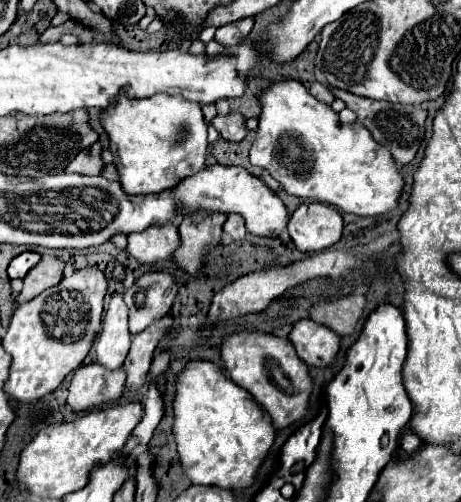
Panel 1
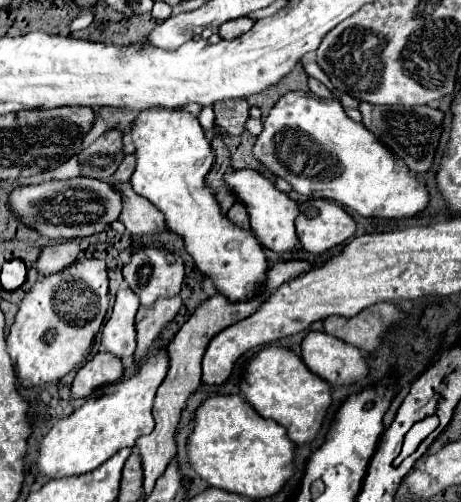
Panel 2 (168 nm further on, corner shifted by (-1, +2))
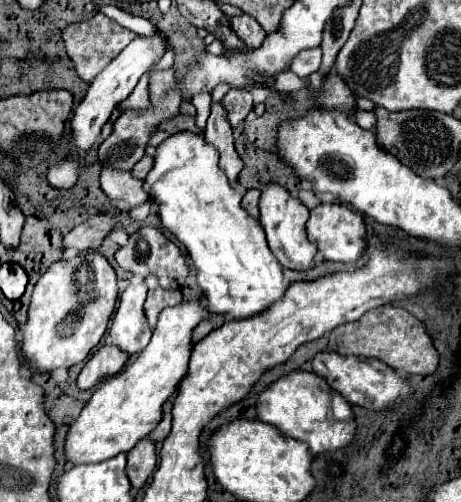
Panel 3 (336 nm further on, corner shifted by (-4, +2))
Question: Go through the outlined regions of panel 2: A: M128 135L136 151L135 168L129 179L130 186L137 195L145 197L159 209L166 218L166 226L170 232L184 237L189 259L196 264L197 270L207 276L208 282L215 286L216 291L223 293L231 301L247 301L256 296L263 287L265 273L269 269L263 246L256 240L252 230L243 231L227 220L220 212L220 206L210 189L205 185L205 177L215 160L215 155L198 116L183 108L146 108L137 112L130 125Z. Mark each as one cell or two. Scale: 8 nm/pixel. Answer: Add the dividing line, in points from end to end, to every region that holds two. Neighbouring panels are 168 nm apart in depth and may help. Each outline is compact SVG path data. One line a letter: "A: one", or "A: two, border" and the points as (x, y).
A: one

